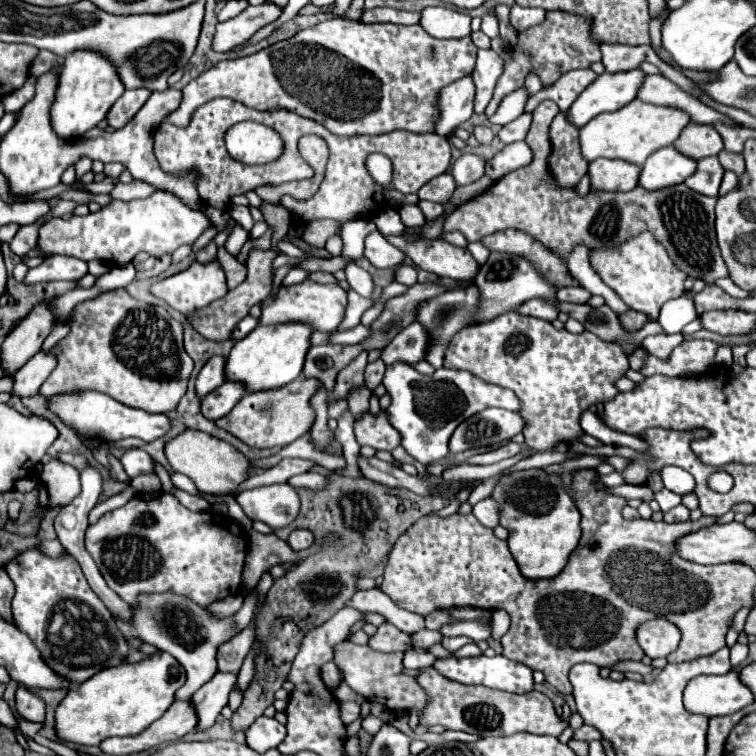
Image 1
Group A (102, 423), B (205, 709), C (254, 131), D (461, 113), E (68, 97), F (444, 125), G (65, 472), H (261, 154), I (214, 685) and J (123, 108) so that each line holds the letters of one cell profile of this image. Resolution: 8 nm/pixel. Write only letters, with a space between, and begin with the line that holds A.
A
B I
C H
D F
E
G
J

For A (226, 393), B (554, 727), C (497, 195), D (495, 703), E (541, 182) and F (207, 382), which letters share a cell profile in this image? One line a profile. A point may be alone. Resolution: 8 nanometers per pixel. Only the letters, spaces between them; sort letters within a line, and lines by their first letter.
A
B D
C E
F

